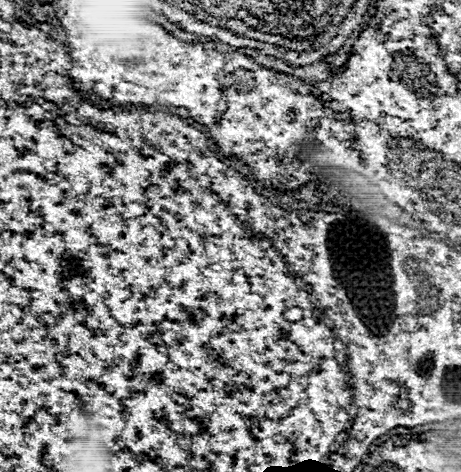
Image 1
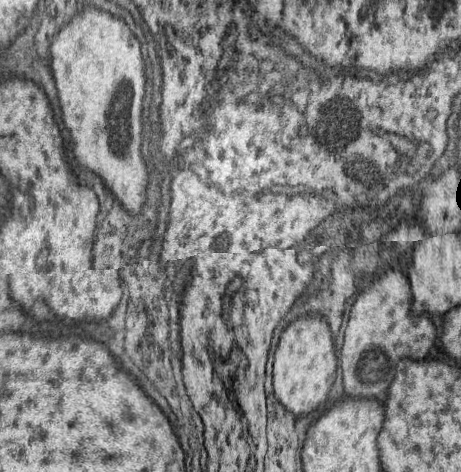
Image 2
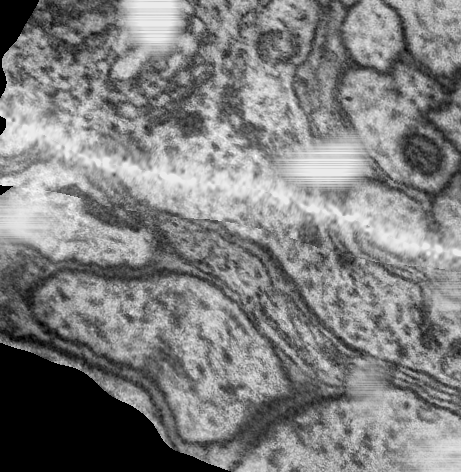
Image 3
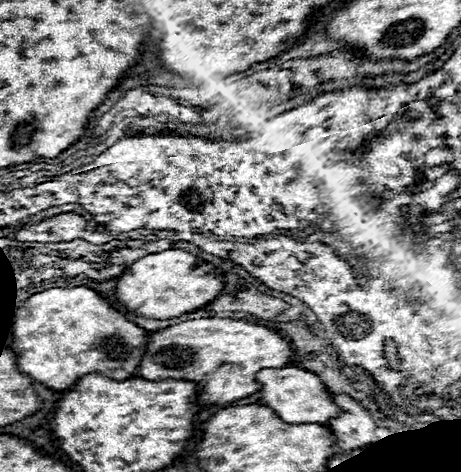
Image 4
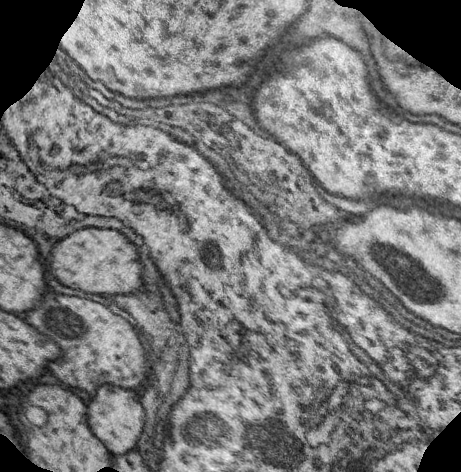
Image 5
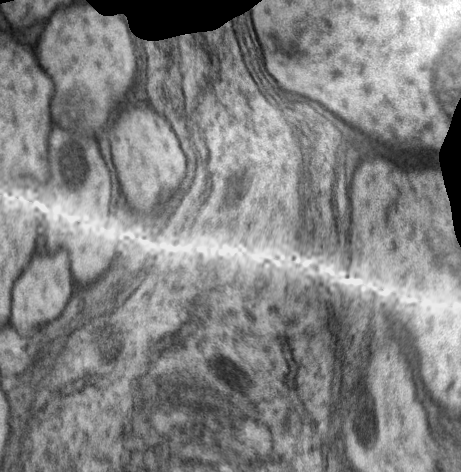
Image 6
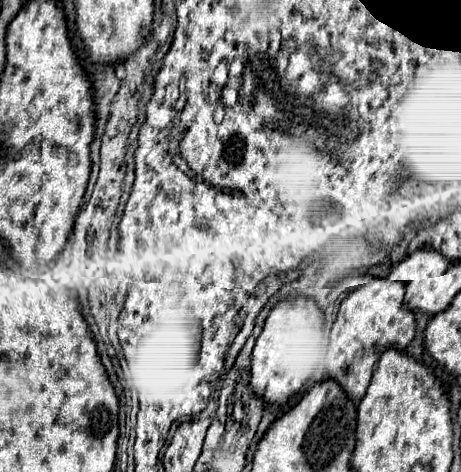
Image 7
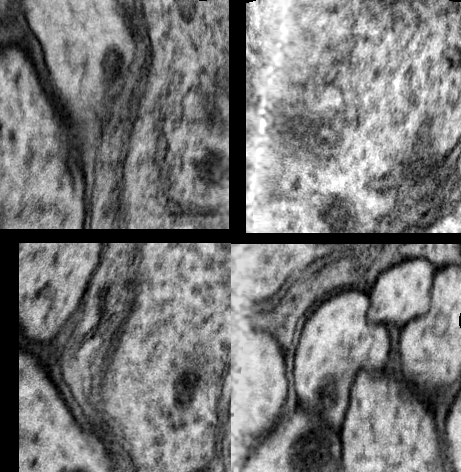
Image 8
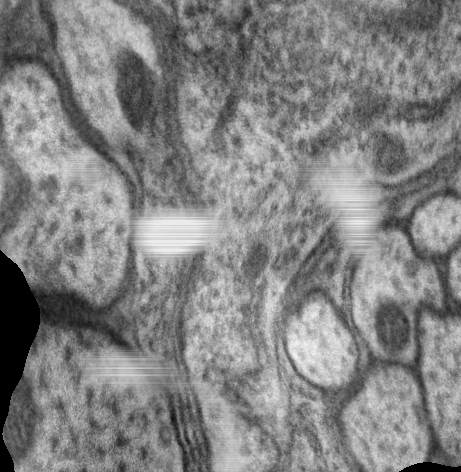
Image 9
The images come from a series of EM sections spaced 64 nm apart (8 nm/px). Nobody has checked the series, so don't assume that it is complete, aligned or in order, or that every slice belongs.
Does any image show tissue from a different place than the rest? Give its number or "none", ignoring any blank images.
1

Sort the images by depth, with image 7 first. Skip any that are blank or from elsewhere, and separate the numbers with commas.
7, 8, 4, 6, 3, 9, 5, 2

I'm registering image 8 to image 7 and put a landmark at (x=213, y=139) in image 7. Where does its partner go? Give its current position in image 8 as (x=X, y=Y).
(x=187, y=163)

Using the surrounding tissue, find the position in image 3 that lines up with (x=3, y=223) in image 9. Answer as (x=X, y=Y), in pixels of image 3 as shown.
(x=168, y=413)

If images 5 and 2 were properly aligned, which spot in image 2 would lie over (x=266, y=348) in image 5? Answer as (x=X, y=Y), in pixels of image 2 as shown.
(x=254, y=175)

